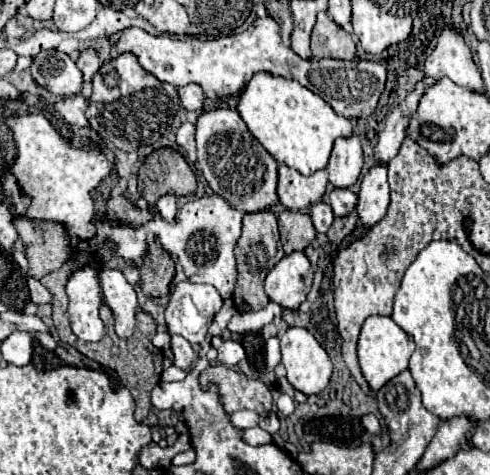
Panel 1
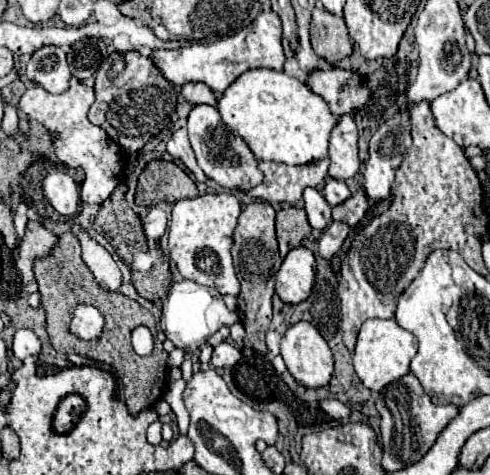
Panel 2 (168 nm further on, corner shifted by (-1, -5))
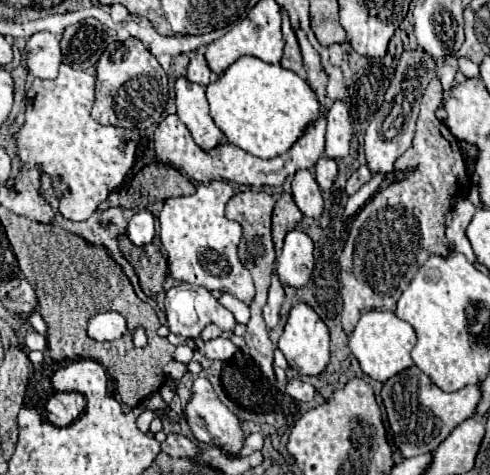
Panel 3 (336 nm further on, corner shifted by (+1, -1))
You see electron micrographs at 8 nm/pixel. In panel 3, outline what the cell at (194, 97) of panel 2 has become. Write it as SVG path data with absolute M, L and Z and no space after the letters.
M194 54L192 58L190 58L190 64L188 64L188 76L186 76L190 82L196 82L196 84L200 84L200 86L208 86L208 84L212 84L212 82L216 82L216 74L214 72L210 72L210 68L206 66L206 60L204 60L204 56L202 54Z

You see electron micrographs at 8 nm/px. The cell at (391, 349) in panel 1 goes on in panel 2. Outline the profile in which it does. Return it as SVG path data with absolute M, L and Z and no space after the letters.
M366 320L358 332L358 342L352 352L354 370L362 384L370 390L382 390L386 384L410 372L410 360L416 356L418 340L412 332L398 326L396 320Z

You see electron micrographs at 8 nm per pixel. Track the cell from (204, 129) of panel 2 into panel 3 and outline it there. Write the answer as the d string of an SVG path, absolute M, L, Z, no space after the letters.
M178 78L176 80L176 106L178 106L178 112L176 112L178 118L186 124L194 142L202 150L210 152L216 146L220 146L220 142L224 140L224 134L218 130L218 126L214 124L210 116L206 92L202 86L192 84L186 78Z

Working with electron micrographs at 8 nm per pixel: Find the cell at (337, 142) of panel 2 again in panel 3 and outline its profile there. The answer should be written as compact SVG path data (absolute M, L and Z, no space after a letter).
M336 100L328 110L328 130L326 130L326 158L340 160L350 154L352 140L352 120L344 102Z

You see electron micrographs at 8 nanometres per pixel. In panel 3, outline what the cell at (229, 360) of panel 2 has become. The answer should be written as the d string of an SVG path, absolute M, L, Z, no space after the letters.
M214 338L214 340L208 340L202 344L202 352L208 360L226 360L226 358L232 358L234 352L236 352L236 346L232 344L230 338Z

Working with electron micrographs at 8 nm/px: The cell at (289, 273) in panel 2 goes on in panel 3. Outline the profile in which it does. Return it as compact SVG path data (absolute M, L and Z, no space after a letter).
M292 230L284 238L282 254L276 260L276 274L284 286L302 288L310 280L310 268L314 266L312 240L300 232Z

